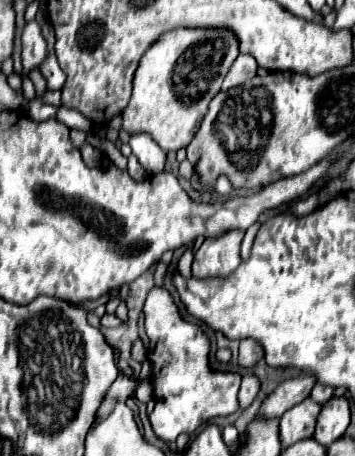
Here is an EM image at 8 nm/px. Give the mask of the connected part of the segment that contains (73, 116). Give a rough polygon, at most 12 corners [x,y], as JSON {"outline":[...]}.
{"outline":[[58,110],[56,120],[68,128],[82,132],[92,130],[92,122],[84,120],[80,112]]}

